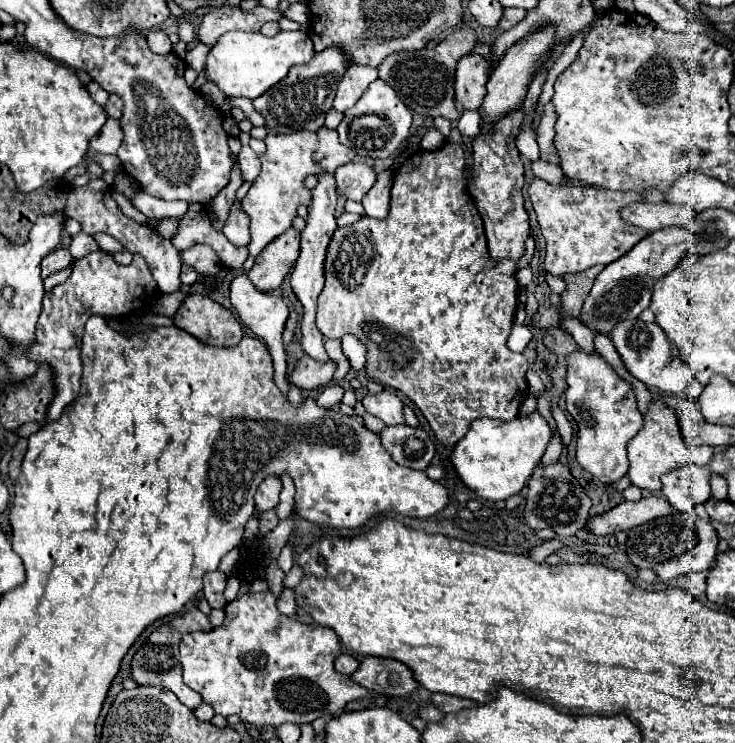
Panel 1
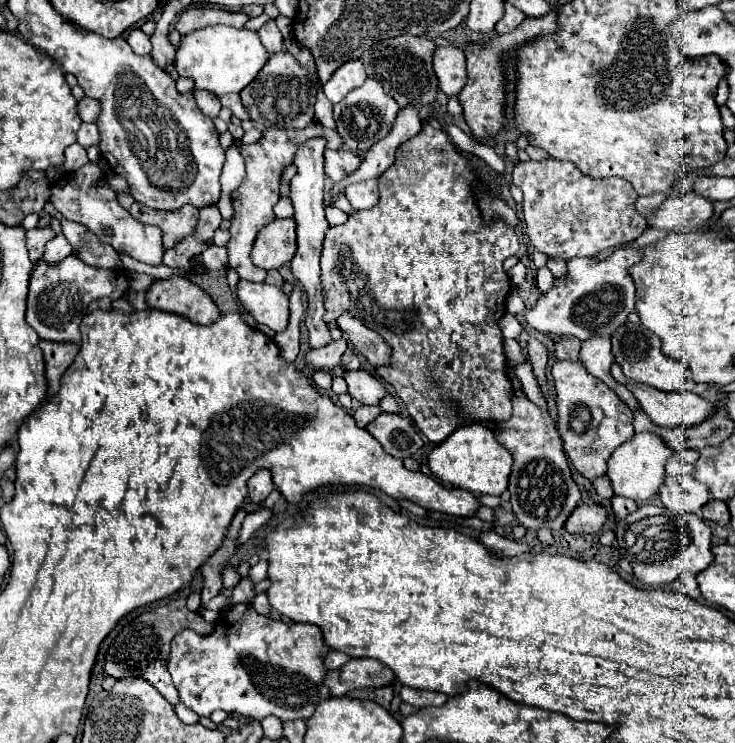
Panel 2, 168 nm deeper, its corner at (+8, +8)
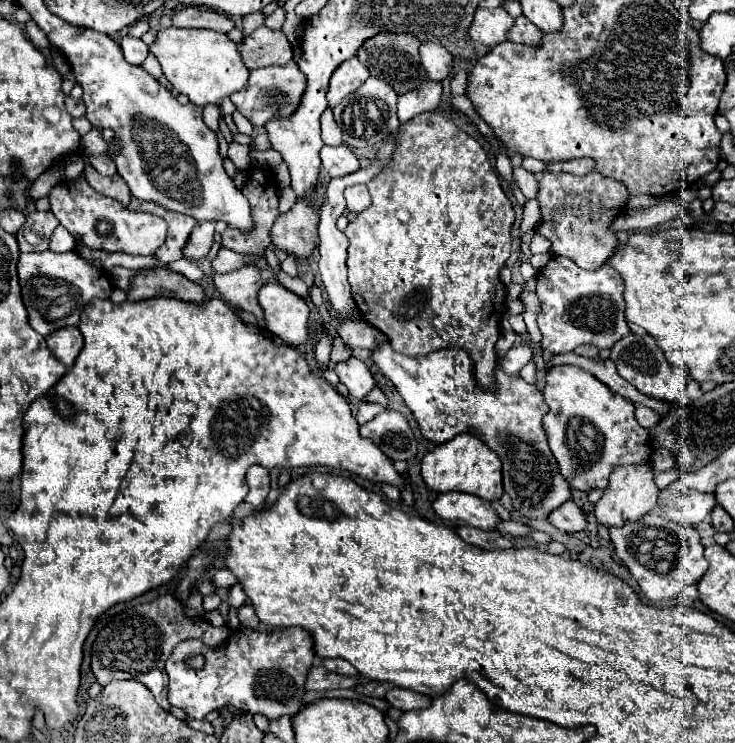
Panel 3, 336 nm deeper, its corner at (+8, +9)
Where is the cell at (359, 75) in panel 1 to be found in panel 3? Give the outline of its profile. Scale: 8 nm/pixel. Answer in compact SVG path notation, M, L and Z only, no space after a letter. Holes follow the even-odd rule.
M352 57L344 61L330 79L330 89L328 89L328 107L334 109L346 95L354 93L366 79L368 79L368 69L358 61L358 57Z

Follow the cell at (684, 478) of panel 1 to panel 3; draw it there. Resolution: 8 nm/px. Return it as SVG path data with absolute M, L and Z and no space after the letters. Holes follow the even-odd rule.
M690 489L684 495L676 495L672 497L666 507L664 507L664 515L676 523L684 523L684 525L698 525L704 519L708 519L712 507L716 505L716 497L708 495L708 493L700 493Z

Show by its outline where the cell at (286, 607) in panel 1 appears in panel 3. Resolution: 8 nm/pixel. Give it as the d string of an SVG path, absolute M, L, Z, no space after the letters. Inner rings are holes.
M242 605L242 607L238 609L238 619L240 619L242 625L250 625L250 627L254 627L254 629L260 627L260 621L258 621L258 617L256 617L254 605Z

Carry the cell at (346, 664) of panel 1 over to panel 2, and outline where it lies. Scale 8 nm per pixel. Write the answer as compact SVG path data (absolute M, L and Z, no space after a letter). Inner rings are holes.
M330 650L330 652L326 654L324 664L326 664L326 668L328 668L328 670L338 670L338 668L342 668L342 666L344 666L348 660L350 660L350 658L348 658L344 652Z

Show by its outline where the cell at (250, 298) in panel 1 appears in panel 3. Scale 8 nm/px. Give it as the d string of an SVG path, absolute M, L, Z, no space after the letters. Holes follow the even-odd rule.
M266 283L258 291L258 305L264 311L266 329L270 333L292 347L306 341L310 309L302 297L294 295L280 283Z

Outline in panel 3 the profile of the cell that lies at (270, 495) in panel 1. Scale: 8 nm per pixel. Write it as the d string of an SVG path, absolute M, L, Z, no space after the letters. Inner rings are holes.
M254 465L248 469L246 481L250 485L250 493L246 495L246 501L252 505L262 505L270 493L270 471Z

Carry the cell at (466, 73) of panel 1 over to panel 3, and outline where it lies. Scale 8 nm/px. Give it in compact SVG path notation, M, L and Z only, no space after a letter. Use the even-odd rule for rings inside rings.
M424 43L424 47L420 47L420 61L426 67L426 73L432 81L442 83L454 73L454 57L444 45Z

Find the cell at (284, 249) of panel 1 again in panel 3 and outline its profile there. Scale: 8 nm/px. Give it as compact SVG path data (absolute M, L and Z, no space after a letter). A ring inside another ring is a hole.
M320 187L314 193L314 203L308 205L302 199L296 201L296 205L284 213L278 215L270 229L272 245L278 251L292 253L294 257L310 257L316 247L316 223L318 223L318 209L320 199L324 195L320 193Z

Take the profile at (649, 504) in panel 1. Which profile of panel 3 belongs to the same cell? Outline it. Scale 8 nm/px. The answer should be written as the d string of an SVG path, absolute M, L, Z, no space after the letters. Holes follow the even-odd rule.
M574 501L562 503L562 507L558 507L556 511L552 511L552 515L548 517L548 521L554 527L566 531L566 533L578 533L578 531L584 531L588 527L584 511Z

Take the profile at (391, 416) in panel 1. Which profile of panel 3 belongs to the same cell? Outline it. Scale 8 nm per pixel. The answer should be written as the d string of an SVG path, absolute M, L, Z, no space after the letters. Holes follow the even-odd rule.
M350 357L348 361L342 361L336 365L334 369L340 377L340 383L344 383L350 391L352 397L364 401L366 395L376 387L376 381L372 377L372 373L368 371L368 367L356 359L356 357Z

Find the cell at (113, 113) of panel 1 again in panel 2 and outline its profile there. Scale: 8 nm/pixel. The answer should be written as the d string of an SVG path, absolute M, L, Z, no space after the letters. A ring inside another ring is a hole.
M82 98L78 102L78 114L80 114L82 122L96 122L96 118L100 114L100 102L96 102L94 98Z

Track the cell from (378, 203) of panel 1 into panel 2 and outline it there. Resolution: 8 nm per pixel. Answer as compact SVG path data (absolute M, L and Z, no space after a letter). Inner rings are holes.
M366 180L360 184L352 184L346 188L344 194L354 210L368 210L378 202L378 182Z

